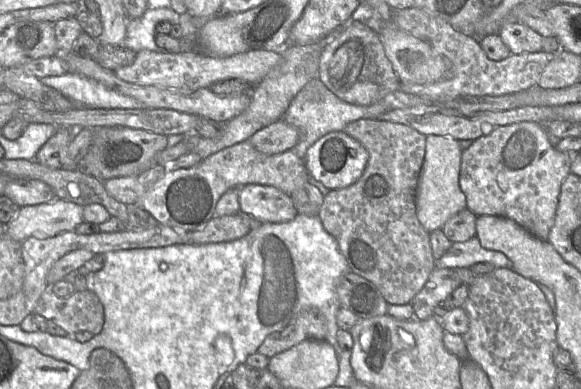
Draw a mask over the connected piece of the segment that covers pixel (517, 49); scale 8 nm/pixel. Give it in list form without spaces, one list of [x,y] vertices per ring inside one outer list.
[[[514,19],[507,20],[500,28],[498,35],[512,54],[542,50],[543,36]]]

